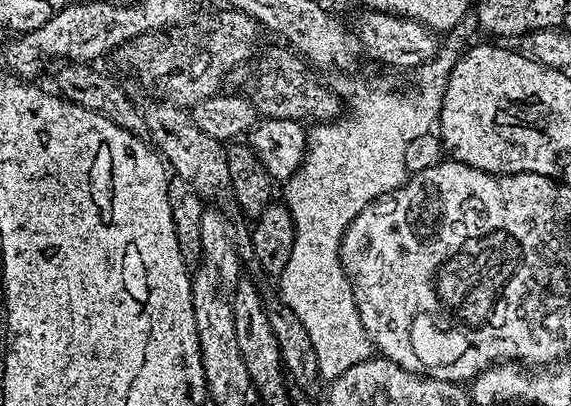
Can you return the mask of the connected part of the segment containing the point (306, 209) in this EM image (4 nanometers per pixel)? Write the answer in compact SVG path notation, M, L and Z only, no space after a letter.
M464 20L452 31L446 32L434 57L417 68L419 88L416 91L386 91L383 87L366 87L355 79L347 79L343 84L338 84L337 90L347 112L337 119L314 124L306 132L307 150L303 163L283 187L285 189L281 199L291 211L292 221L295 223L295 240L292 256L289 257L289 263L282 275L278 276L277 283L282 303L297 315L301 325L305 327L305 333L309 333L309 341L319 362L319 374L324 380L335 379L345 373L345 369L364 363L373 355L373 344L361 325L351 280L347 278L339 260L339 246L343 234L357 217L357 213L361 213L361 209L365 209L382 195L396 191L409 178L405 165L407 146L417 141L417 137L432 134L445 97L449 73L453 73L453 65L457 65L460 55L468 46L467 39L471 39L472 35Z

